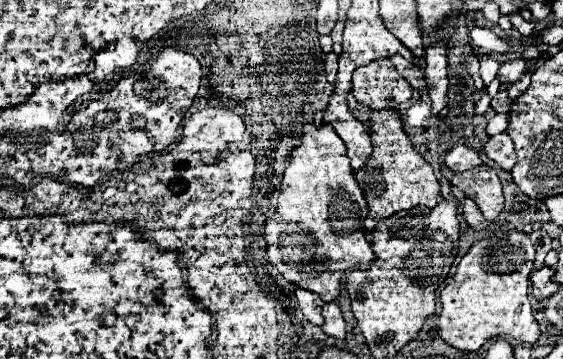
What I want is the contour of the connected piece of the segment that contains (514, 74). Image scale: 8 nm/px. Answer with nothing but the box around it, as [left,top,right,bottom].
[497,59,525,83]

